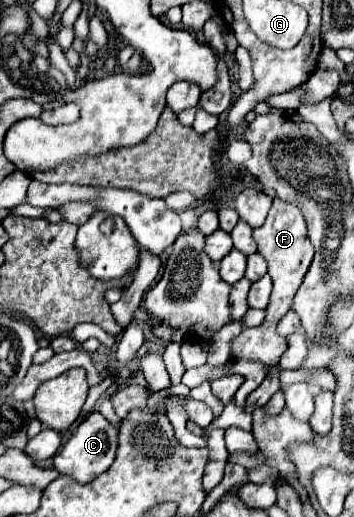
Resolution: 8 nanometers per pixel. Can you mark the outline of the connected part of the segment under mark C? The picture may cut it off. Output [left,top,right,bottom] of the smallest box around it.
[54,411,118,483]

